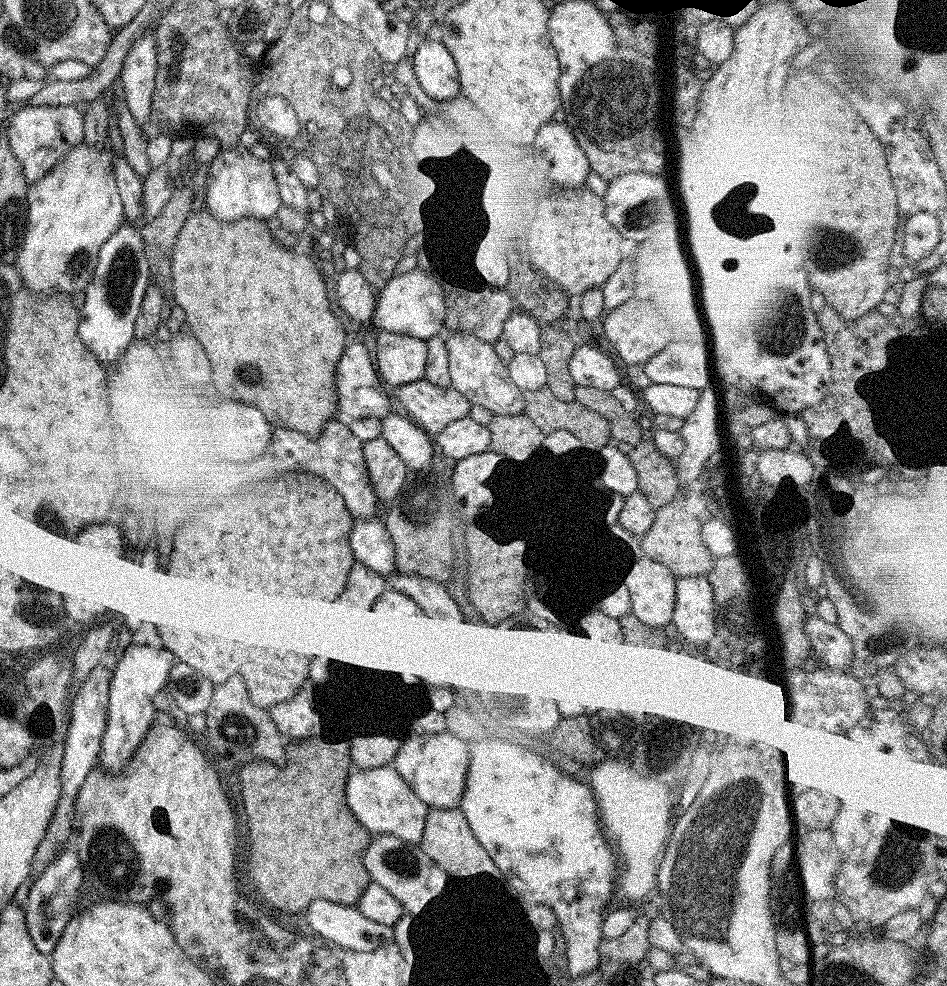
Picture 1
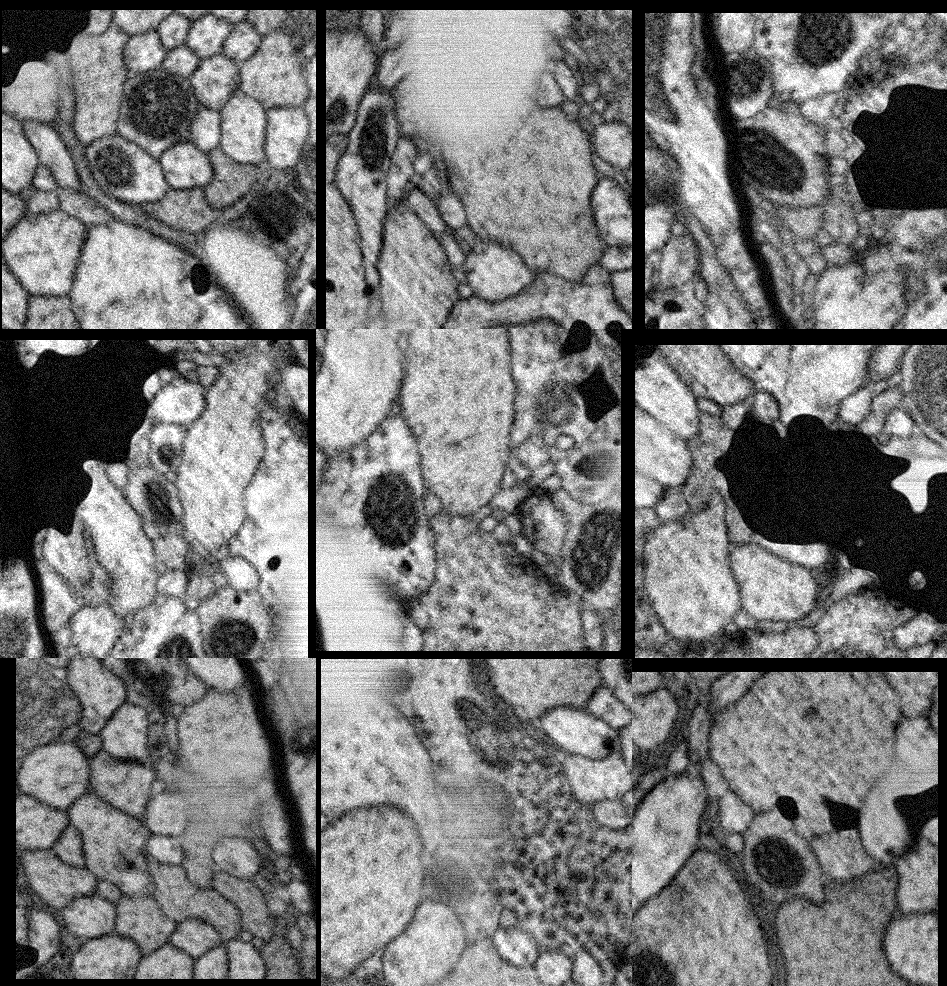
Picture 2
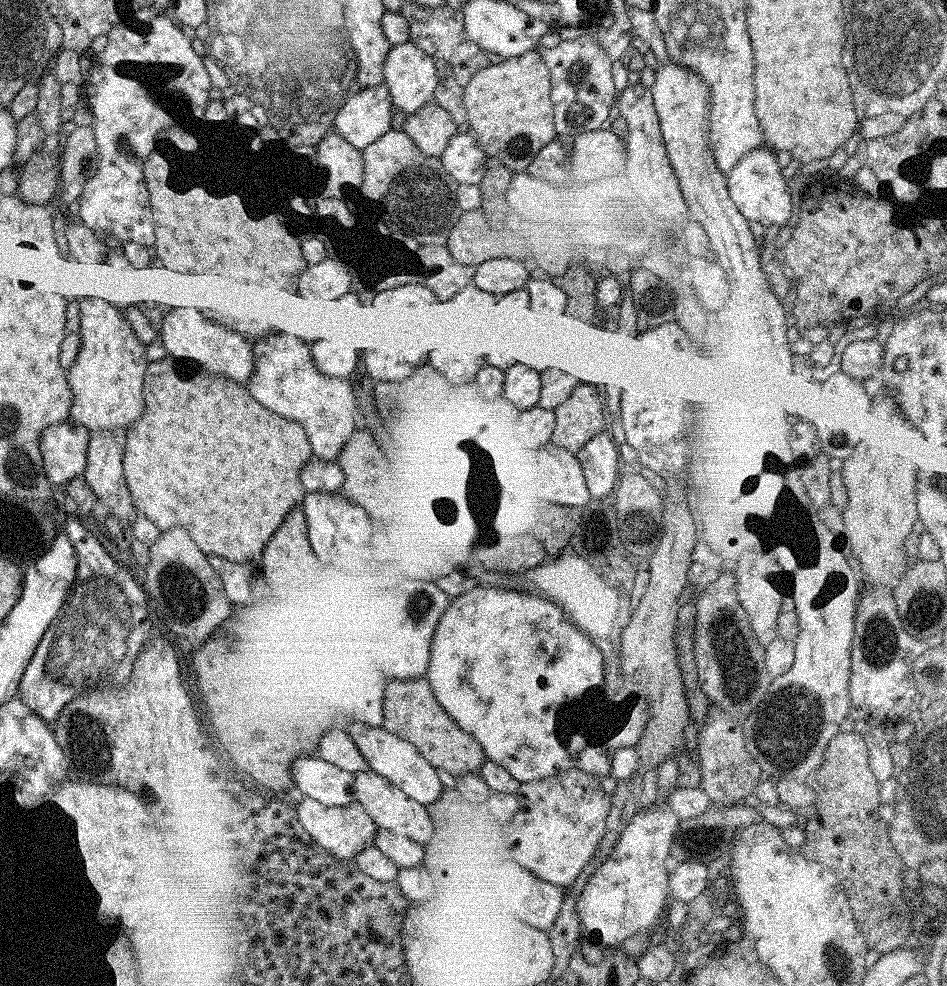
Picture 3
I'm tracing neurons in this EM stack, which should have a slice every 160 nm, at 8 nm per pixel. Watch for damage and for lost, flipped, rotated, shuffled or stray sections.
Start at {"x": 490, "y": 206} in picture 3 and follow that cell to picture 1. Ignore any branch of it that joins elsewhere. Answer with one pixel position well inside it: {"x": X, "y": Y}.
{"x": 556, "y": 350}

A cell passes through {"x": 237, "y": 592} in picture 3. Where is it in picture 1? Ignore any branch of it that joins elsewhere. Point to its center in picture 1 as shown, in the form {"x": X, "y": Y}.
{"x": 308, "y": 715}

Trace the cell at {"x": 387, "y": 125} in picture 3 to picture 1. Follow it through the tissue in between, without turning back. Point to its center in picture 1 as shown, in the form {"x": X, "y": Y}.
{"x": 417, "y": 306}

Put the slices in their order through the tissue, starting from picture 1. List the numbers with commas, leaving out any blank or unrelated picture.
1, 2, 3

